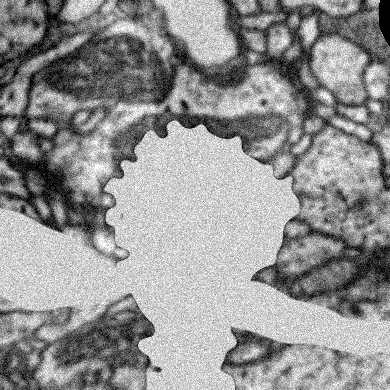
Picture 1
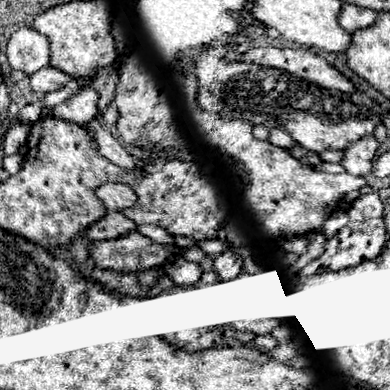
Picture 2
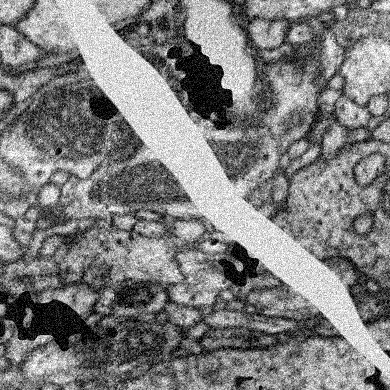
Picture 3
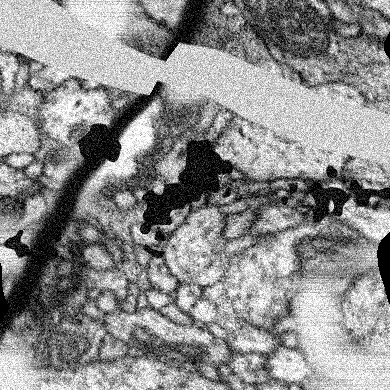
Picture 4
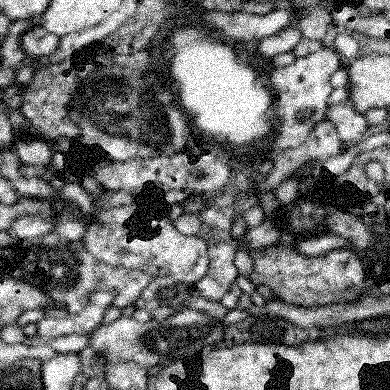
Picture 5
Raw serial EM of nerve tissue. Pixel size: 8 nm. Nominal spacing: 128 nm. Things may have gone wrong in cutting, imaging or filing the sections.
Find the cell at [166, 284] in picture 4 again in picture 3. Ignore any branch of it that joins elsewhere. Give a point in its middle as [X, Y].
[203, 280]

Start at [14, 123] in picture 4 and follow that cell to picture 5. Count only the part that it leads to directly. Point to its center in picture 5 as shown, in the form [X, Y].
[375, 83]

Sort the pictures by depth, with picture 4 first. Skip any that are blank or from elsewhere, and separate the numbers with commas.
4, 5, 3, 1, 2

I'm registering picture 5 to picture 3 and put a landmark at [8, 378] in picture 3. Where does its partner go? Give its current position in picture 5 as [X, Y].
[49, 352]

